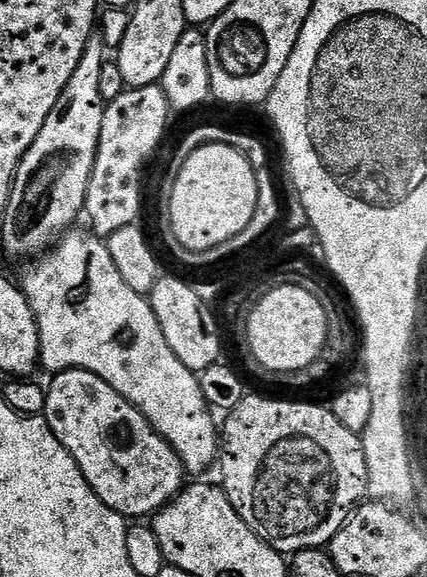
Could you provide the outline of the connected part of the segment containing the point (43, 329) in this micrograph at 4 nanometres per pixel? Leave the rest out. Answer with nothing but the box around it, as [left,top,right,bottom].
[21,232,221,475]

